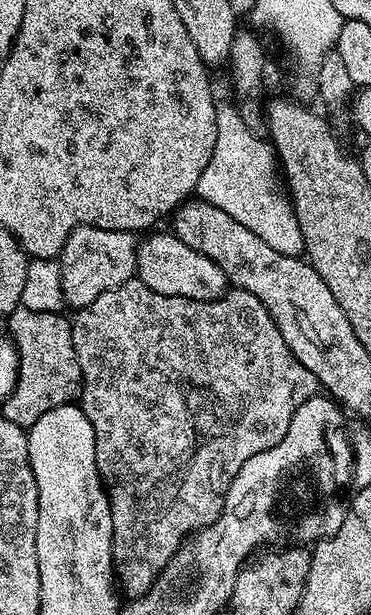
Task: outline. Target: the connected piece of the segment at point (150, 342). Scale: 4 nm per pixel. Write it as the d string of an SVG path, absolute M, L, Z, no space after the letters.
M133 278L122 286L114 286L114 290L106 290L106 294L98 294L98 298L90 302L90 306L79 309L72 320L72 337L74 350L78 354L82 385L78 403L86 418L90 418L90 426L94 426L96 465L110 502L114 576L119 587L124 587L129 592L129 597L145 596L152 589L152 583L161 570L172 561L181 544L218 518L224 505L224 496L238 470L242 470L242 466L246 466L246 462L250 462L254 454L262 454L262 450L270 450L270 446L282 442L287 428L290 427L290 418L294 418L294 410L298 410L302 402L317 395L318 385L314 374L310 374L310 370L306 370L306 366L302 366L302 362L294 358L290 346L286 346L266 306L262 306L262 302L258 302L254 294L241 288L225 291L216 300L191 300L158 294L150 290L150 286Z

